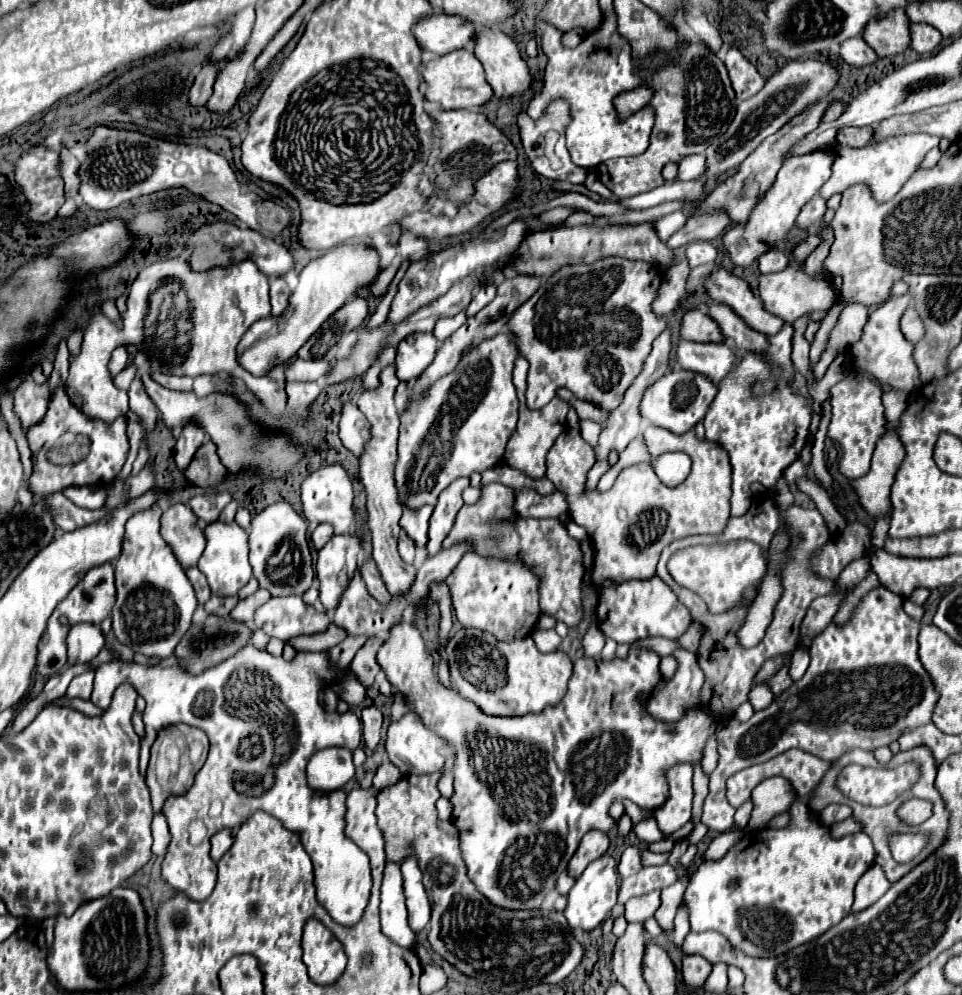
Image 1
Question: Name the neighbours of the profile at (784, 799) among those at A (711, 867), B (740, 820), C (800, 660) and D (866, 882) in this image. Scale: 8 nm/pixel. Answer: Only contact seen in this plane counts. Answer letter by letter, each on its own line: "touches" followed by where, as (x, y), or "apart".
A: touches (756, 829)
B: touches (750, 814)
C: apart
D: apart

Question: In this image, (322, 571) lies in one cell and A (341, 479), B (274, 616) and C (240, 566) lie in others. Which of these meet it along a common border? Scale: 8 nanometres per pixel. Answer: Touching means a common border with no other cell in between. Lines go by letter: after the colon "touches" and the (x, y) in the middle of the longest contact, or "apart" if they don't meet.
A: touches (344, 534)
B: touches (325, 610)
C: apart

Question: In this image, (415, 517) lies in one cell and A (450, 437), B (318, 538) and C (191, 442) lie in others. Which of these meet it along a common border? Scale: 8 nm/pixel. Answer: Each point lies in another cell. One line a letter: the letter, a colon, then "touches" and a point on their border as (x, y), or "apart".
A: touches (419, 506)
B: apart
C: apart

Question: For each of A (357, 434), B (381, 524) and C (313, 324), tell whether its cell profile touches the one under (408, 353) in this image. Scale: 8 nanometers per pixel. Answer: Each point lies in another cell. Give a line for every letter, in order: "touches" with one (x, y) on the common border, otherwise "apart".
A: apart
B: touches (395, 373)
C: apart

